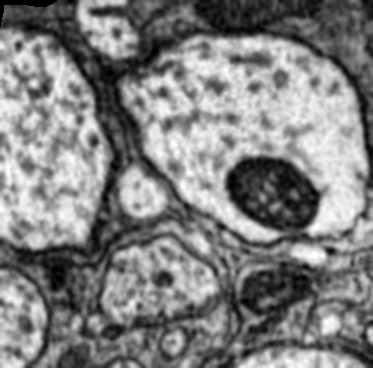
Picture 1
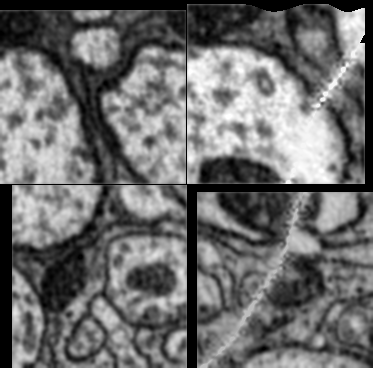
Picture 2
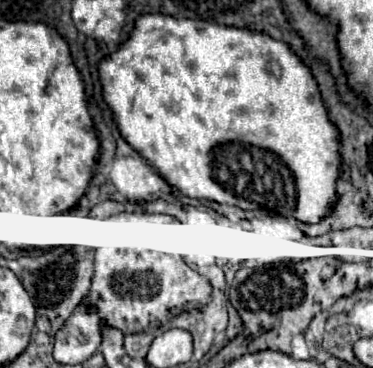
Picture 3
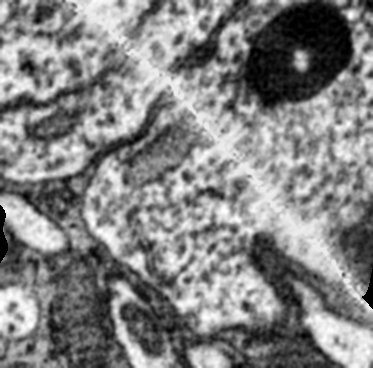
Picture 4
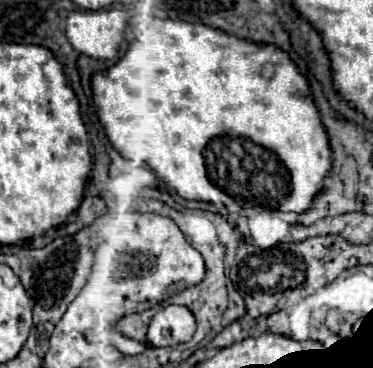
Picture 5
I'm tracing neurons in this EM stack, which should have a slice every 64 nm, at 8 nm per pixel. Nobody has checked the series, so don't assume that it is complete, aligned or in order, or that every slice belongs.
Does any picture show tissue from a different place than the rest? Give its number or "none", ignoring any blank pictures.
4

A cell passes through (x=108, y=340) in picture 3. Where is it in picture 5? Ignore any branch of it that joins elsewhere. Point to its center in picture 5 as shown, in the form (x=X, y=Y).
(x=128, y=346)

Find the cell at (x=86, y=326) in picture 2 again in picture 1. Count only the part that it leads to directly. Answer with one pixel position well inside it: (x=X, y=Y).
(x=147, y=285)

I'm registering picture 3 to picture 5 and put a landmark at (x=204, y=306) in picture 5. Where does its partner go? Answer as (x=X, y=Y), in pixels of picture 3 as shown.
(x=202, y=324)

